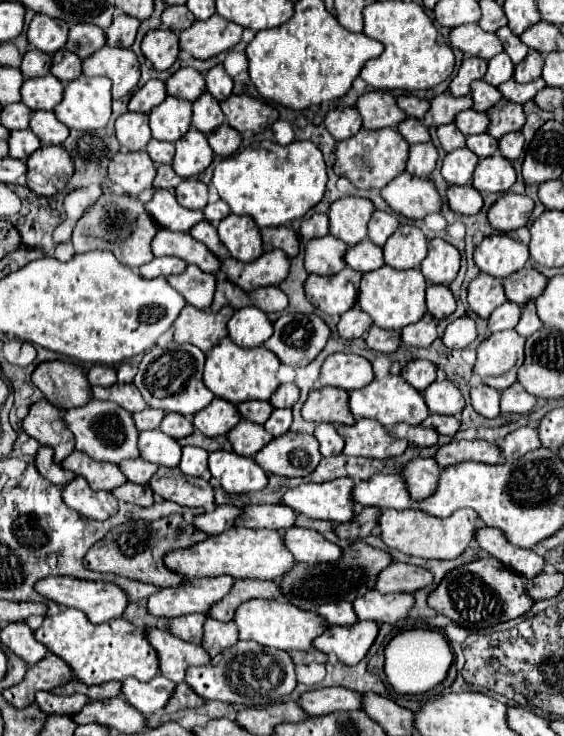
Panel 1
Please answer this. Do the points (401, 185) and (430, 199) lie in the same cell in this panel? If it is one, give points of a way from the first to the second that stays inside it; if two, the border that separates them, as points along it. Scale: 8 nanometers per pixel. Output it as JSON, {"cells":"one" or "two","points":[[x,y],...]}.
{"cells":"one","points":[[415,190]]}

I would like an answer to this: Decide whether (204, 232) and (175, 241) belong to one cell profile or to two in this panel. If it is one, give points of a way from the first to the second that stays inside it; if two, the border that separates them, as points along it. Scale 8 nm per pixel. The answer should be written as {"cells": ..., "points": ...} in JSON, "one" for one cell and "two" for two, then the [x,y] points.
{"cells":"two","points":[[189,232],[192,238],[205,244],[208,250],[222,261]]}

